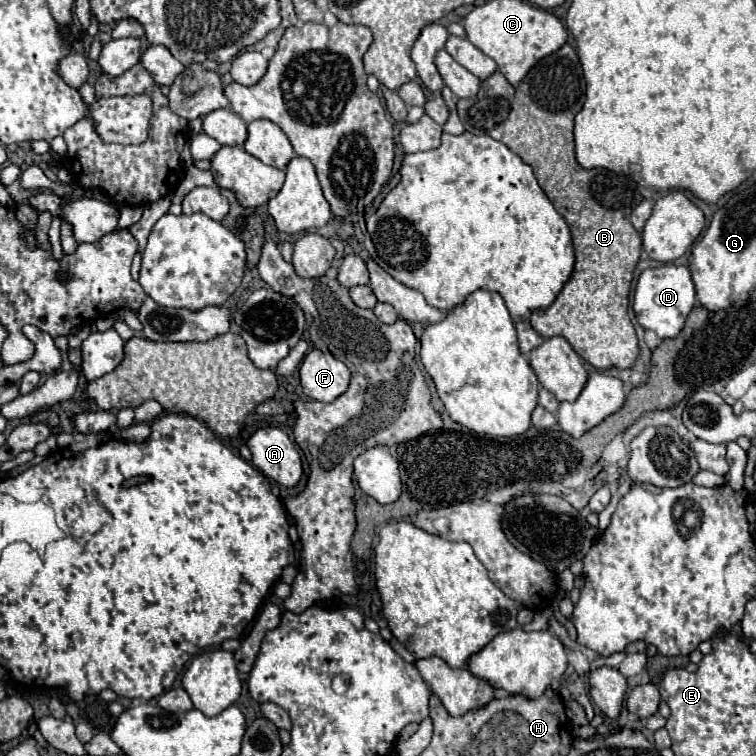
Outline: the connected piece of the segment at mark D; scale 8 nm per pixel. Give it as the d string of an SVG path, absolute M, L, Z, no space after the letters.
M661 265L653 269L645 269L637 281L635 287L635 299L633 299L633 311L641 323L643 329L655 331L661 339L677 337L677 333L683 329L687 315L697 303L697 291L691 279L691 273L683 265Z

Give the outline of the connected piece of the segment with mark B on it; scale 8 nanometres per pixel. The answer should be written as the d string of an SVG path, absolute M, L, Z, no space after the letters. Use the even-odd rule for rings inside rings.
M563 45L553 55L539 61L539 65L525 77L519 87L509 85L509 93L501 93L501 73L495 71L489 79L481 83L477 97L459 99L457 111L465 131L473 135L491 135L493 139L505 143L513 153L517 153L523 163L533 167L541 189L551 199L557 213L567 221L575 245L575 271L563 291L557 295L551 307L535 311L531 315L531 327L543 337L565 337L571 347L593 367L605 371L611 367L631 369L639 357L639 343L629 319L629 289L633 279L633 269L637 267L641 255L641 233L633 229L629 213L635 205L635 181L627 175L617 175L607 169L587 171L575 161L573 151L573 121L585 103L585 77L579 57L571 45ZM553 69L551 77L547 71Z

